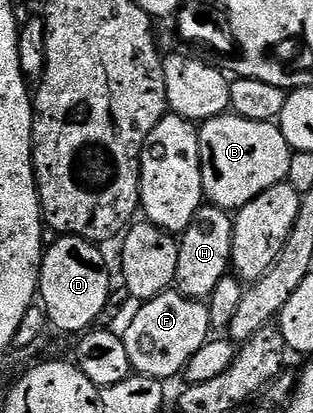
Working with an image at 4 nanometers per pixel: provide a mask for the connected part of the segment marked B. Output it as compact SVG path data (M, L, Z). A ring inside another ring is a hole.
M226 112L198 126L201 179L206 200L219 209L238 211L269 187L282 185L289 175L292 150L278 124L254 121Z

